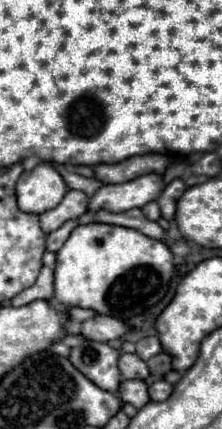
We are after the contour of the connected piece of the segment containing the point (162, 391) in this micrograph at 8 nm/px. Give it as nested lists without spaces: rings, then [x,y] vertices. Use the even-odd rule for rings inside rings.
[[[165,379],[153,381],[153,383],[149,385],[149,399],[151,399],[151,401],[163,401],[163,399],[167,399],[167,397],[171,395],[171,391],[173,391],[173,385],[167,383]]]

